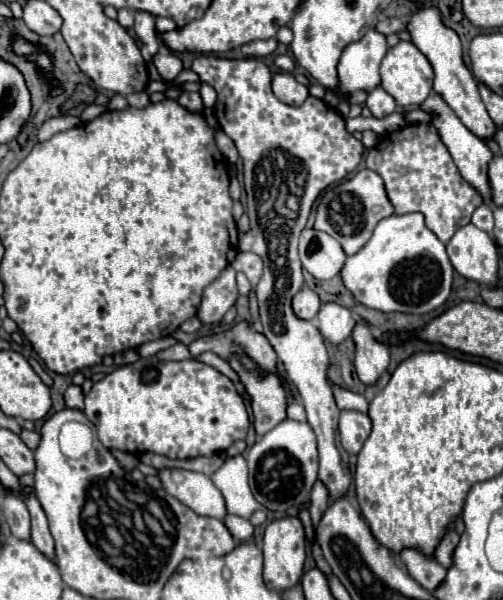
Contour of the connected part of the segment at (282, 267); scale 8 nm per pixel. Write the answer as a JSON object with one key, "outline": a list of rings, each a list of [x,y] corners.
{"outline":[[[199,55],[191,67],[201,81],[209,83],[217,91],[217,103],[213,113],[217,117],[219,127],[233,139],[239,157],[243,159],[243,177],[245,177],[245,191],[247,191],[247,215],[251,219],[251,227],[247,233],[239,235],[239,251],[253,251],[257,253],[263,263],[265,271],[261,281],[257,283],[257,299],[261,311],[263,333],[273,345],[275,353],[279,355],[281,363],[285,365],[287,379],[295,385],[301,403],[307,411],[307,423],[313,427],[317,435],[319,447],[319,481],[329,491],[329,501],[337,501],[347,495],[351,485],[351,471],[349,471],[349,453],[339,443],[339,407],[333,397],[333,389],[327,383],[327,369],[329,369],[329,355],[323,335],[319,333],[317,325],[311,321],[303,321],[295,317],[291,309],[293,295],[303,287],[303,273],[301,261],[297,255],[297,239],[309,219],[311,207],[319,193],[335,181],[343,181],[349,173],[353,173],[361,161],[361,153],[365,151],[363,143],[355,139],[345,129],[345,119],[333,107],[325,105],[321,99],[307,97],[307,101],[299,107],[287,105],[279,101],[271,91],[271,71],[259,59],[221,59],[211,55]]]}

